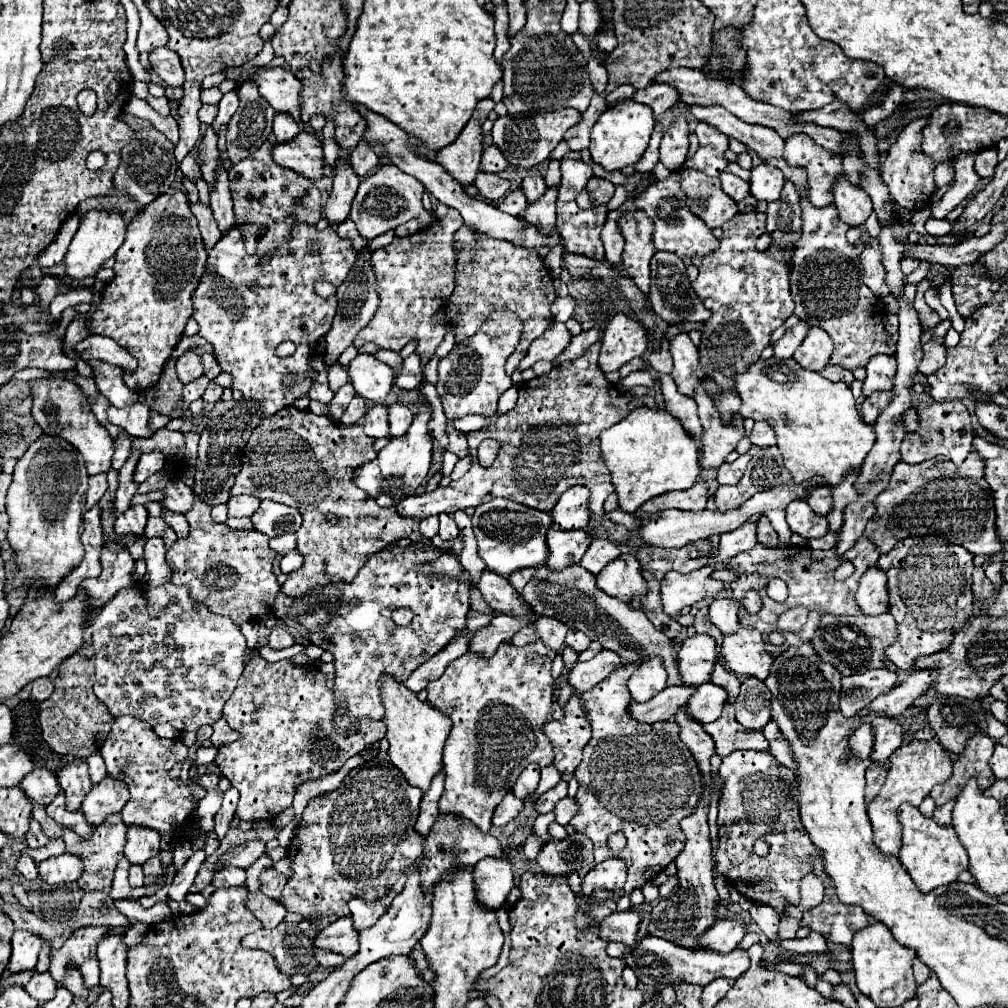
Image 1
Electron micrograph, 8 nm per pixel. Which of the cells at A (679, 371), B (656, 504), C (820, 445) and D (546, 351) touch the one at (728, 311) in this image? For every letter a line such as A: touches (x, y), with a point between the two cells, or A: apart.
A: touches (697, 365)
B: apart
C: touches (742, 372)
D: apart

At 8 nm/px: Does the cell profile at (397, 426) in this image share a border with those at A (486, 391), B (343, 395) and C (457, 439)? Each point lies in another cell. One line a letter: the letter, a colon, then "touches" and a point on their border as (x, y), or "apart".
A: apart
B: apart
C: apart

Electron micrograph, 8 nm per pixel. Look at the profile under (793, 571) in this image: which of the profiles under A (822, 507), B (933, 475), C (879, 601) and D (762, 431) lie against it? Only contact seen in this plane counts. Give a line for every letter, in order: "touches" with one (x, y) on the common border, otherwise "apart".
A: apart
B: touches (873, 543)
C: touches (857, 588)
D: apart

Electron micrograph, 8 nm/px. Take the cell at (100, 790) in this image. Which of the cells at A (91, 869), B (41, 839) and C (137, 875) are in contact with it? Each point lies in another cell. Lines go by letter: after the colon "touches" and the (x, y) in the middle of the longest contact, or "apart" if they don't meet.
A: touches (107, 816)
B: apart
C: apart

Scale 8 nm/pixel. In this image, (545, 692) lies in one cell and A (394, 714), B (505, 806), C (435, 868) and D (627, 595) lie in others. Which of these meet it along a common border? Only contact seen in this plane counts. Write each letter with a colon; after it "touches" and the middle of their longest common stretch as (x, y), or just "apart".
A: touches (448, 733)
B: touches (496, 806)
C: touches (465, 819)
D: apart

